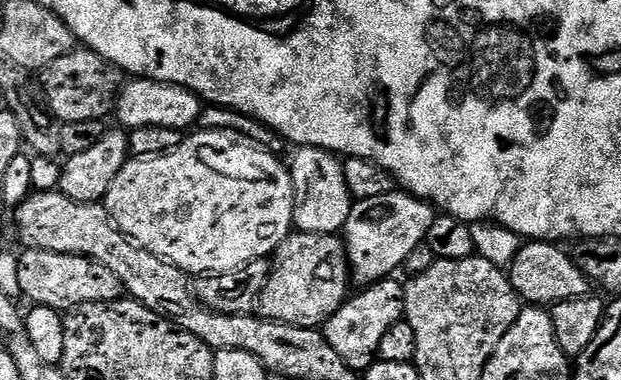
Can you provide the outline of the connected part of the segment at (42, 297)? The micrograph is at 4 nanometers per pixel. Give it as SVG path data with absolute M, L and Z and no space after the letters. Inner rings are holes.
M43 250L21 251L18 260L20 292L27 303L47 306L59 312L75 310L77 306L87 306L97 302L116 302L123 297L122 281L116 272L96 264L96 260L84 256L68 256L60 252Z

